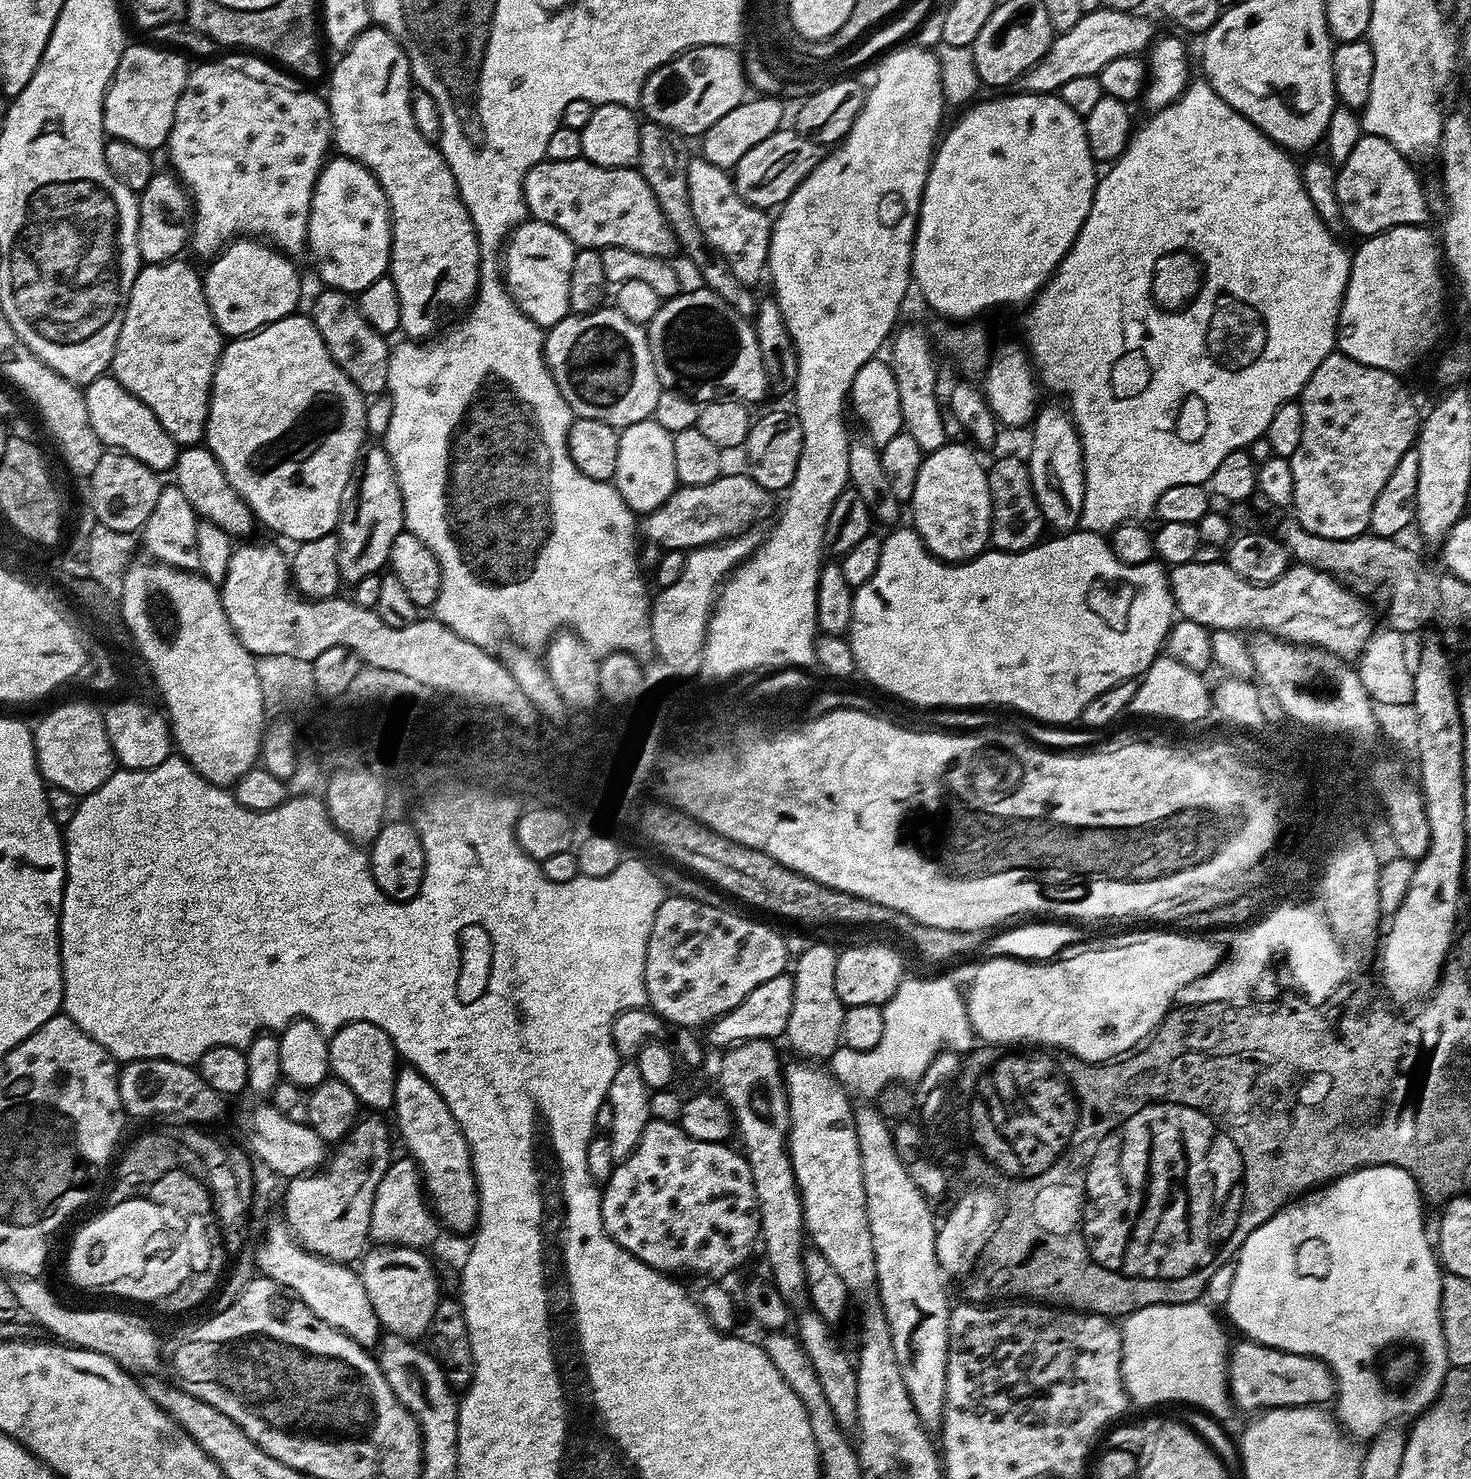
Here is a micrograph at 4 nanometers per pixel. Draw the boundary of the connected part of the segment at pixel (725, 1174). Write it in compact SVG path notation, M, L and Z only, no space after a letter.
M651 1119L642 1130L636 1149L617 1163L613 1174L603 1185L600 1197L602 1222L608 1236L622 1250L665 1274L697 1272L720 1282L748 1260L752 1247L760 1240L760 1213L756 1210L754 1178L748 1161L727 1143L711 1144L695 1140L679 1124Z

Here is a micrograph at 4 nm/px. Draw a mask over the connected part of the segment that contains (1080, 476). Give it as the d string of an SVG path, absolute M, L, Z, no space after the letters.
M1048 404L1045 408L1043 405L1037 411L1030 425L1032 453L1026 456L1026 463L1045 525L1049 529L1057 528L1057 533L1067 534L1079 525L1084 505L1084 447L1080 445L1076 421L1069 409L1060 404Z

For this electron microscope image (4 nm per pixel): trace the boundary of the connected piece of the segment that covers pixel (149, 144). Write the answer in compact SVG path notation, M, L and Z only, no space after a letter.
M129 43L104 95L105 133L111 139L134 142L134 146L142 146L149 150L163 149L167 145L168 135L174 126L174 110L178 106L178 98L182 98L182 90L186 86L190 71L190 64L184 61L187 59L179 51L169 50L164 46L156 47L160 48L151 48L148 44Z

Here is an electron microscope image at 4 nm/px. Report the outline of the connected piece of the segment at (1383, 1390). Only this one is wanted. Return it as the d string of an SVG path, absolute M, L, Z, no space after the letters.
M1365 1164L1364 1167L1354 1168L1285 1204L1269 1220L1262 1222L1262 1226L1258 1226L1258 1230L1254 1230L1250 1238L1246 1238L1240 1252L1234 1257L1234 1283L1230 1286L1226 1311L1232 1319L1233 1326L1241 1332L1239 1335L1255 1340L1257 1344L1265 1344L1268 1348L1277 1348L1290 1354L1313 1356L1315 1360L1321 1360L1336 1379L1336 1423L1349 1437L1357 1441L1371 1441L1373 1436L1377 1436L1386 1427L1404 1426L1415 1421L1416 1417L1424 1415L1435 1404L1450 1367L1446 1354L1446 1338L1442 1338L1440 1317L1442 1265L1429 1241L1426 1211L1424 1212L1423 1206L1420 1205L1420 1200L1422 1201L1422 1193L1419 1183L1406 1170L1393 1164Z

